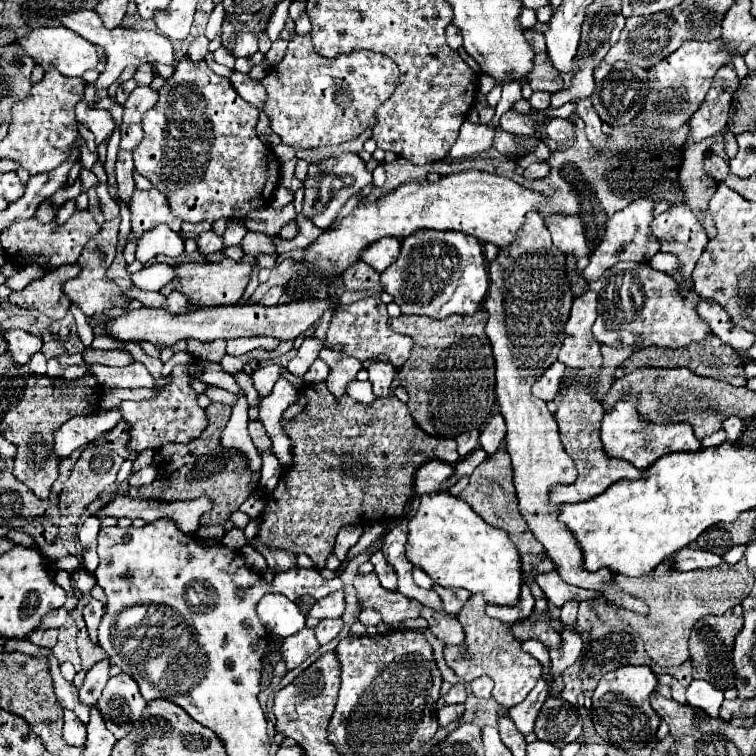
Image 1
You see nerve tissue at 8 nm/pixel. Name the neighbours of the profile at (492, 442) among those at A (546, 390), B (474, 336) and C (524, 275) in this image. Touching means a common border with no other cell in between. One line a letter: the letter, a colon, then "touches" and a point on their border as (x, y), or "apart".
A: apart
B: touches (490, 416)
C: touches (504, 421)

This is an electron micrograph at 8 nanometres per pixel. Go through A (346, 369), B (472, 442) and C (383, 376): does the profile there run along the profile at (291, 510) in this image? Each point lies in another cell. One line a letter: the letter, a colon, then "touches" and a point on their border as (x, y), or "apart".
A: touches (331, 392)
B: touches (457, 448)
C: touches (384, 398)

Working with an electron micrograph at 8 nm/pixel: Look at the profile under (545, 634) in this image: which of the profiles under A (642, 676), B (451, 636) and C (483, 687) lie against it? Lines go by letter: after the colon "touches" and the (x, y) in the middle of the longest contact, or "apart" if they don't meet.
A: apart
B: apart
C: apart

